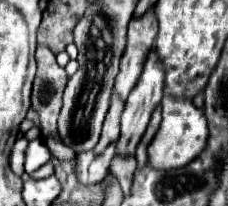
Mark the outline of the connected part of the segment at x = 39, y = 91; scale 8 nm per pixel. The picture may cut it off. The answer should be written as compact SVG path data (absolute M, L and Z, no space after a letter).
M38 45L36 49L36 61L38 61L38 73L36 73L36 79L34 79L34 89L32 89L32 109L36 109L38 117L40 117L40 125L42 125L42 139L44 143L48 145L50 153L60 159L60 161L72 161L76 157L74 149L70 149L68 145L62 143L60 135L58 135L58 113L62 109L62 93L64 93L64 87L68 83L68 75L66 71L56 63L56 55L44 47L44 45Z

